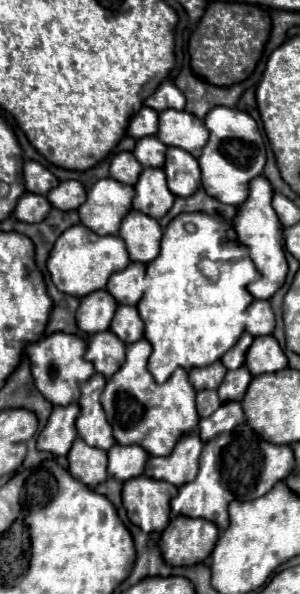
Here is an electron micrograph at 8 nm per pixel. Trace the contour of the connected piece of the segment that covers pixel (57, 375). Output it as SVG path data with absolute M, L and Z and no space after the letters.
M62 331L42 337L26 347L34 385L52 405L70 405L80 399L82 383L86 383L94 375L94 365L84 357L86 347L88 345L82 337L72 333L62 333Z

